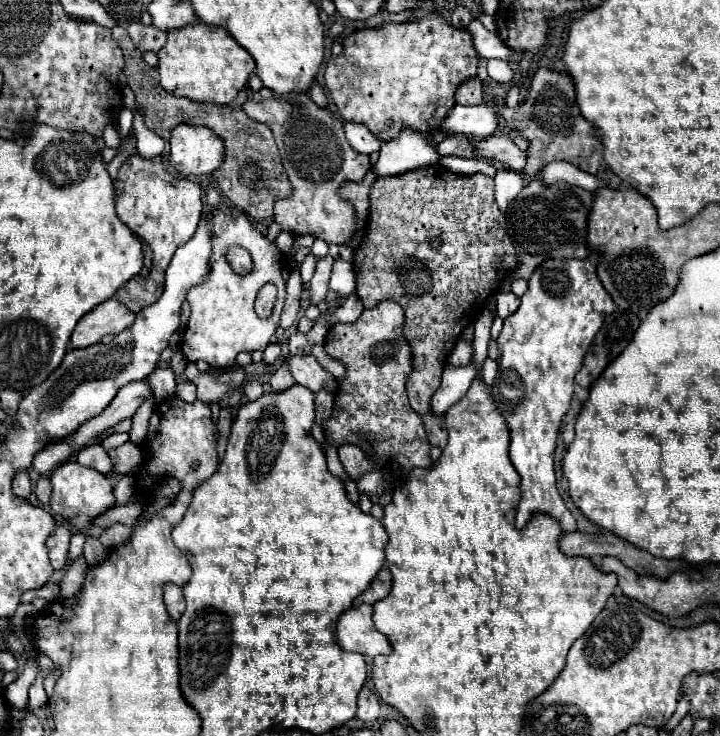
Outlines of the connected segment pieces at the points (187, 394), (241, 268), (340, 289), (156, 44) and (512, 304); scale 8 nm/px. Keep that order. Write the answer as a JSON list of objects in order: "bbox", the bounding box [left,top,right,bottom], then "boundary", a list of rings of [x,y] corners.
[{"bbox":[175,381,197,403],"boundary":[[[189,381],[179,383],[179,385],[177,385],[175,395],[177,395],[179,399],[185,399],[187,403],[193,403],[193,401],[197,399],[197,395],[195,395],[195,385],[193,385],[193,383],[189,383]]]},{"bbox":[227,247,251,273],"boundary":[[[241,247],[229,249],[227,261],[233,265],[233,269],[235,269],[237,273],[249,273],[249,271],[251,271],[251,257],[249,257],[249,253],[247,253],[245,249],[241,249]]]},{"bbox":[329,261,355,297],"boundary":[[[335,261],[329,289],[335,289],[335,293],[339,293],[341,297],[349,297],[355,291],[355,273],[351,263]]]},{"bbox":[127,23,167,51],"boundary":[[[131,23],[127,27],[127,33],[133,39],[135,47],[141,51],[159,51],[167,39],[167,31],[157,29],[155,25],[143,25],[143,23]]]},{"bbox":[497,293,519,317],"boundary":[[[499,293],[497,295],[497,315],[499,317],[509,317],[511,313],[515,313],[519,307],[519,297],[509,293]]]}]

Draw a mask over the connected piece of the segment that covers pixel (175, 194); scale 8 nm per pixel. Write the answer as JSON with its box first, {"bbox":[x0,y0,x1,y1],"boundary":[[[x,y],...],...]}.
{"bbox":[117,153,203,313],"boundary":[[[139,153],[129,155],[119,167],[117,175],[117,215],[119,219],[137,233],[153,251],[151,273],[141,281],[129,281],[117,291],[117,299],[125,303],[133,313],[139,313],[143,307],[155,303],[163,293],[165,269],[177,247],[187,243],[197,229],[197,223],[203,213],[203,189],[199,183],[189,179],[179,179],[169,173],[161,155],[153,159],[143,159]]]}

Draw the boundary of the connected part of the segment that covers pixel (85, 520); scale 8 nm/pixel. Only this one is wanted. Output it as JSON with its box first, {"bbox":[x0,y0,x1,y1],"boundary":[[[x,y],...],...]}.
{"bbox":[49,461,115,531],"boundary":[[[67,461],[67,463],[59,465],[51,473],[49,479],[51,479],[51,487],[53,487],[53,491],[51,491],[51,509],[53,509],[55,515],[69,521],[75,531],[81,531],[83,527],[87,527],[95,517],[105,513],[115,501],[111,481],[103,473],[99,473],[91,467],[83,467],[77,461]]]}

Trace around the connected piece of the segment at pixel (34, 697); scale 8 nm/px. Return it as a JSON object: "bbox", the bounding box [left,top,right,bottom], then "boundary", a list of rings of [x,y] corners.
{"bbox":[27,669,47,711],"boundary":[[[39,669],[39,675],[37,675],[35,683],[31,685],[31,689],[28,691],[29,700],[27,709],[29,711],[43,707],[47,703],[47,695],[43,691],[43,679],[45,679],[45,675],[47,675],[47,669]]]}

